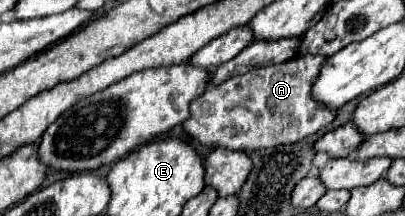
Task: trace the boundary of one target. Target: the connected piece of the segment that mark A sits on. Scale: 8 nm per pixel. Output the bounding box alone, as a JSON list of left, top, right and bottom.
[183,56,335,150]

